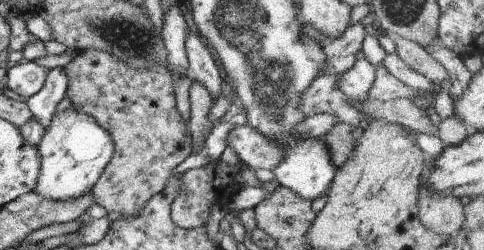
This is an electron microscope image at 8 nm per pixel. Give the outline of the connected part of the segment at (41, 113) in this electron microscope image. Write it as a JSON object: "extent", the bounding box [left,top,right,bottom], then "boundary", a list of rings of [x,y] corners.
{"extent":[24,67,67,129],"boundary":[[[54,67],[47,72],[41,90],[24,100],[29,112],[41,124],[43,129],[49,126],[55,106],[63,98],[67,90],[67,74],[63,67]]]}

